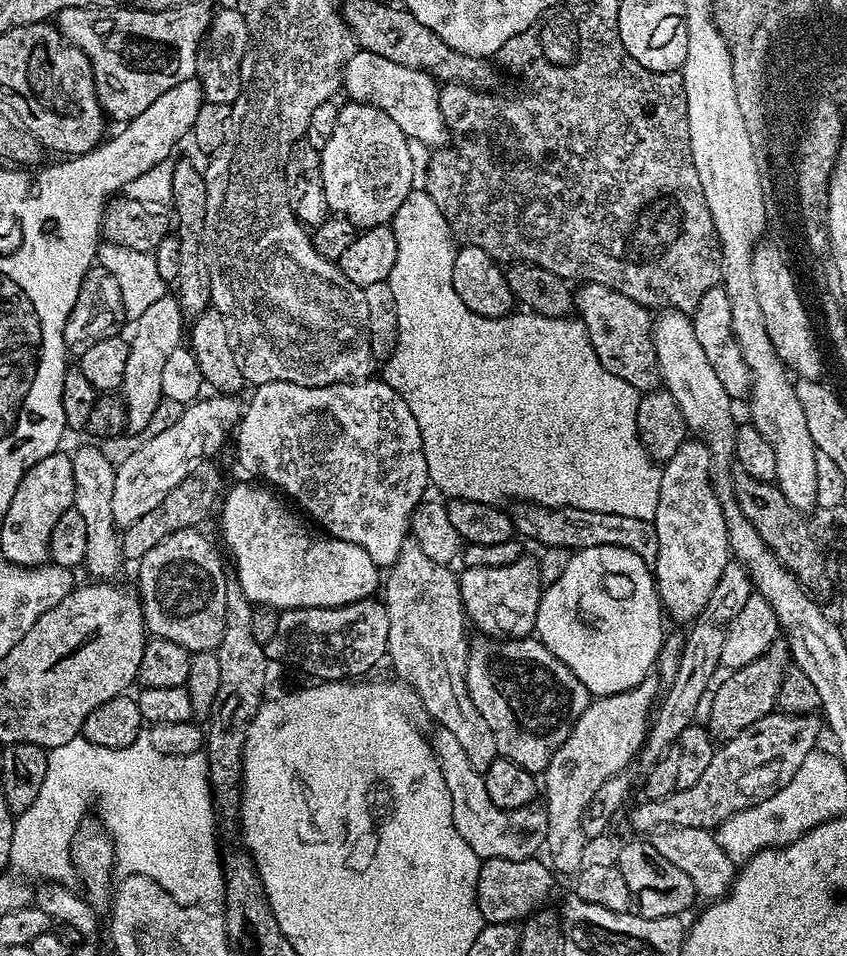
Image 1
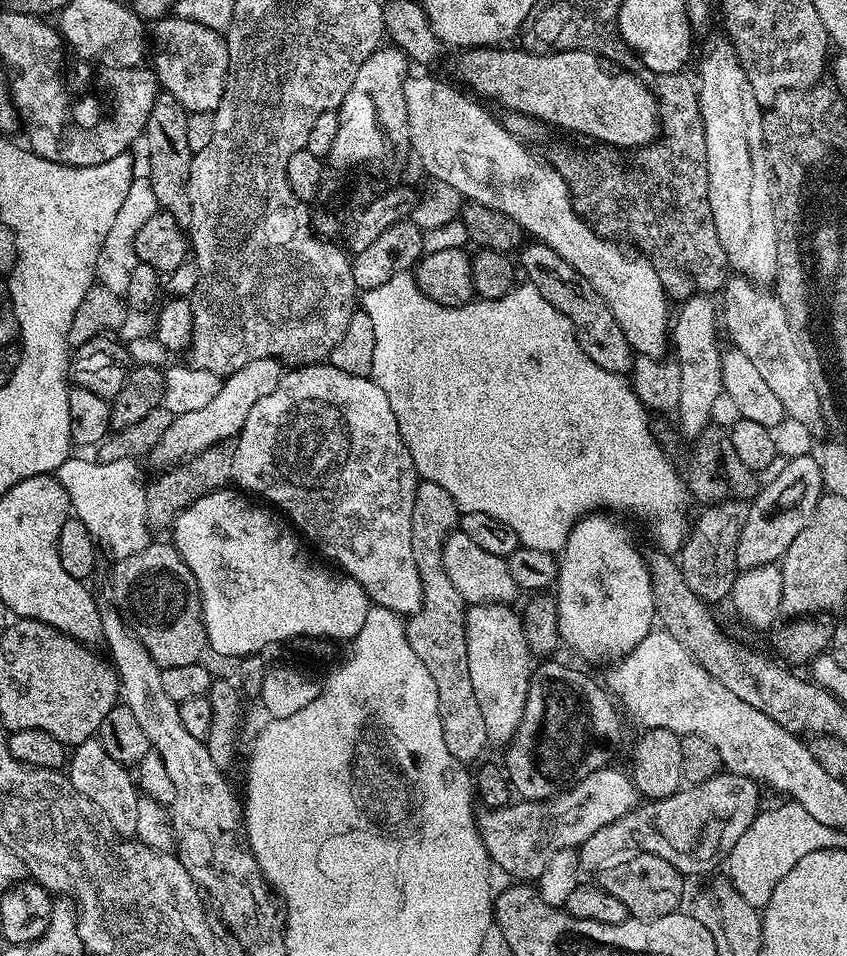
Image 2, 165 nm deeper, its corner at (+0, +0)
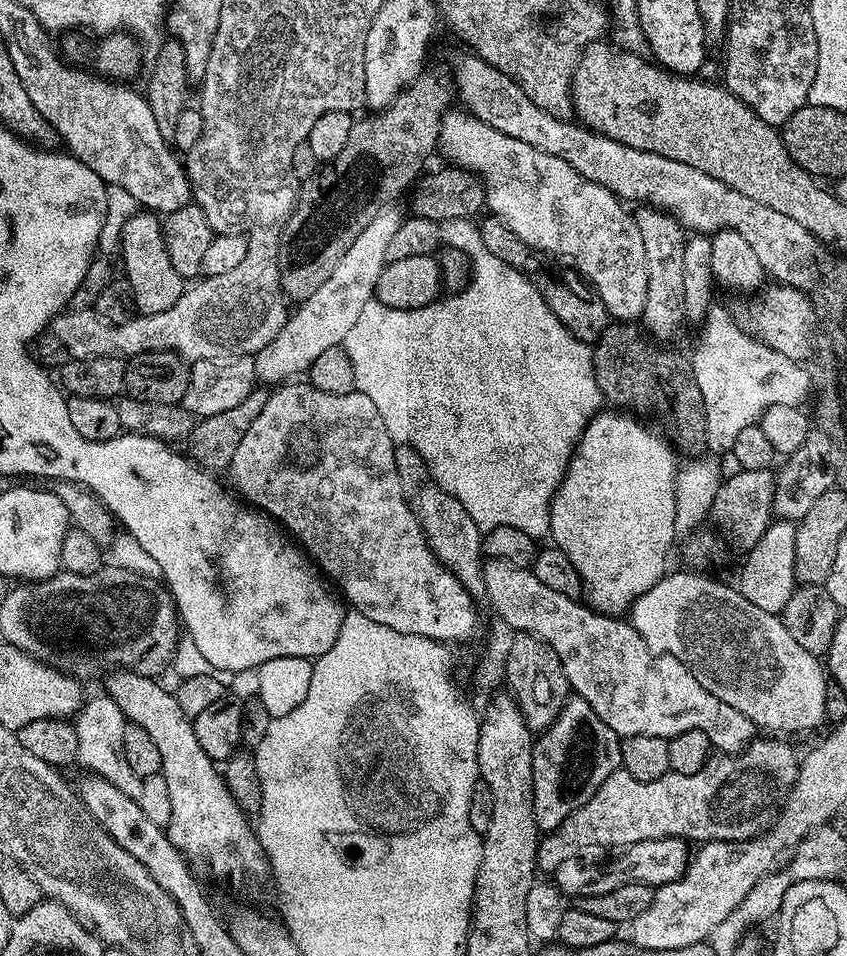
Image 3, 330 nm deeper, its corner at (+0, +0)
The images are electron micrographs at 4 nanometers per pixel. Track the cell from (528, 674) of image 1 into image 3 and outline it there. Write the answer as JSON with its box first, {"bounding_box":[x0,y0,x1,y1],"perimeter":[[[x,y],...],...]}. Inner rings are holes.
{"bounding_box":[532,695,621,833],"perimeter":[[[573,695],[566,701],[558,718],[554,718],[554,722],[546,731],[535,737],[532,746],[534,814],[536,815],[536,827],[540,829],[541,833],[552,832],[566,818],[570,818],[570,814],[574,814],[574,810],[578,810],[586,802],[590,802],[590,798],[596,793],[598,786],[602,786],[602,782],[606,782],[606,778],[610,778],[610,774],[618,771],[621,767],[621,743],[621,737],[617,736],[614,730],[610,730],[610,726],[606,726],[606,722],[602,722],[602,718],[598,718],[598,714],[594,714],[590,702],[586,702],[578,695]]]}

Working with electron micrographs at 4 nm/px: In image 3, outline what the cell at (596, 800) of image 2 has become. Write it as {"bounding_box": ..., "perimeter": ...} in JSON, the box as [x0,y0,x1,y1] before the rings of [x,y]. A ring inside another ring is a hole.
{"bounding_box":[536,738,798,873],"perimeter":[[[757,738],[743,752],[713,754],[694,774],[678,774],[669,771],[654,782],[638,782],[628,772],[618,770],[598,786],[598,790],[570,818],[566,818],[555,830],[541,835],[536,851],[536,866],[541,873],[555,873],[566,858],[584,854],[587,848],[616,848],[623,850],[629,844],[661,840],[667,836],[678,836],[689,842],[709,840],[752,840],[771,825],[774,813],[781,807],[788,791],[796,781],[798,752],[784,738]]]}

